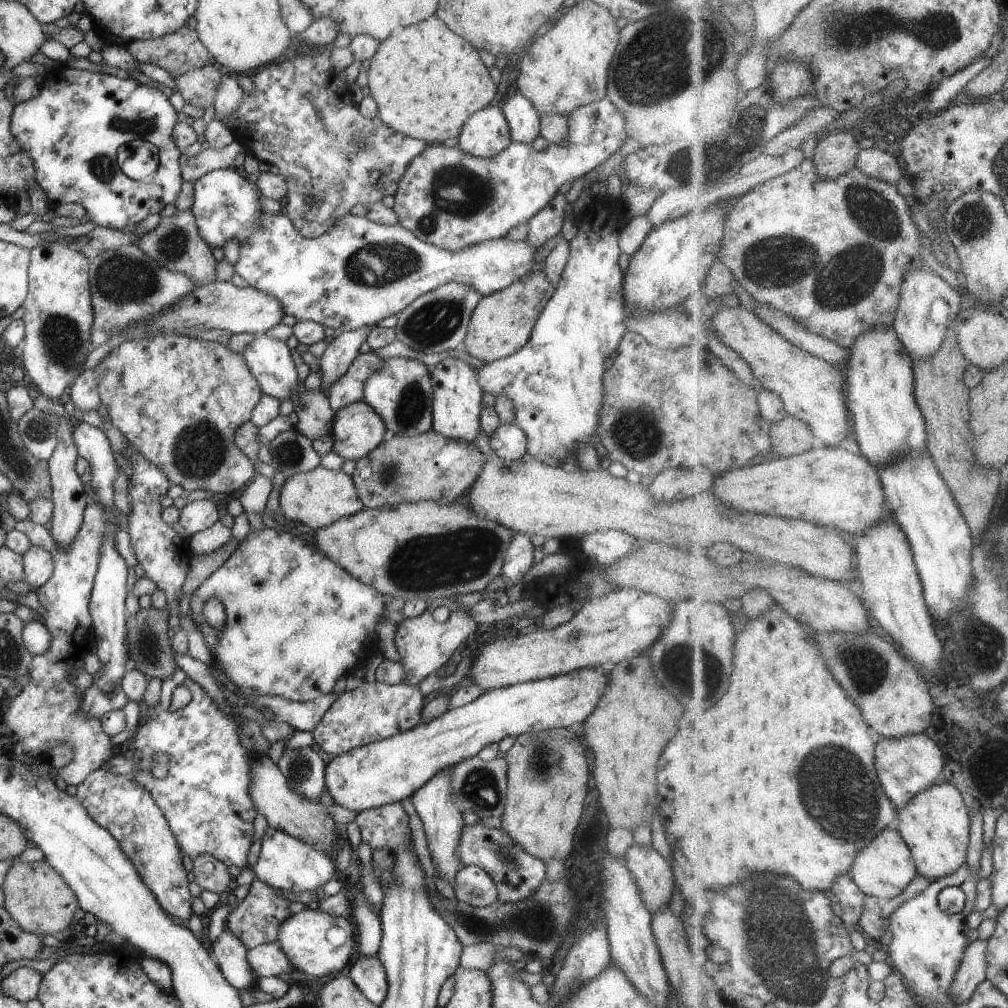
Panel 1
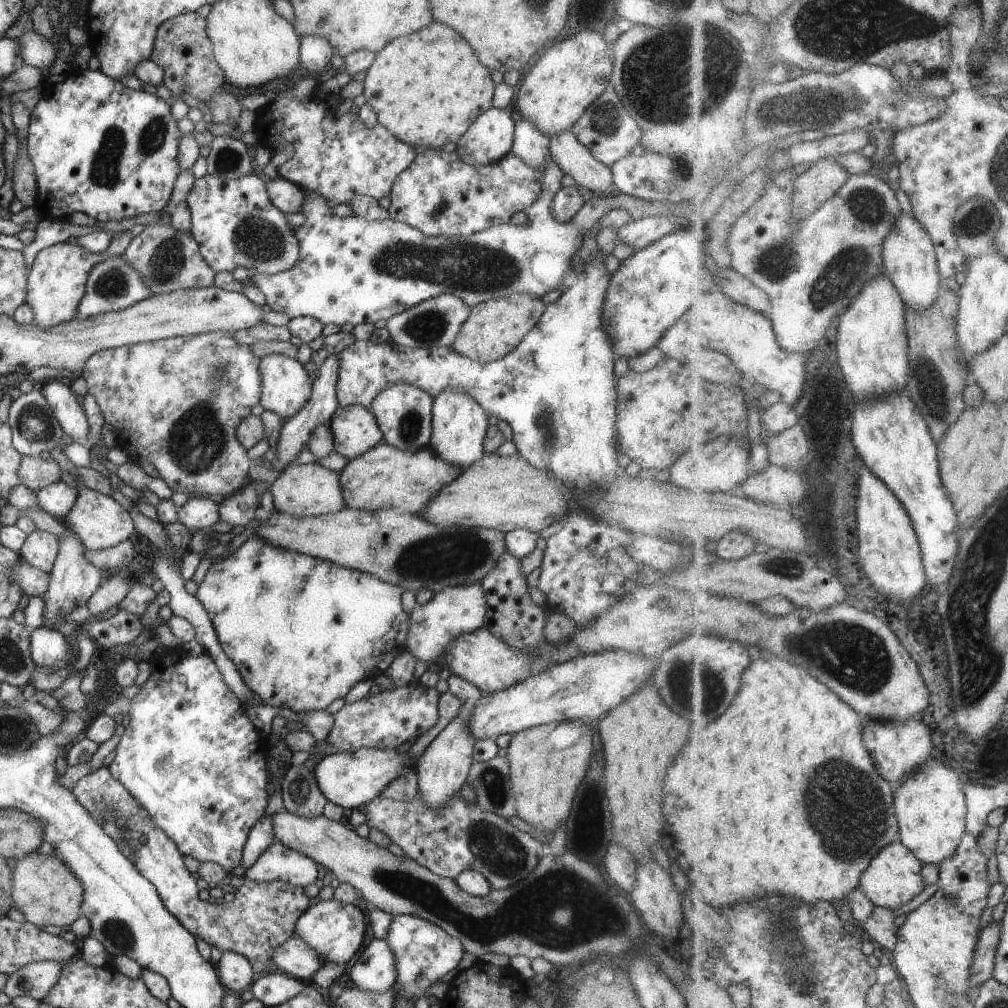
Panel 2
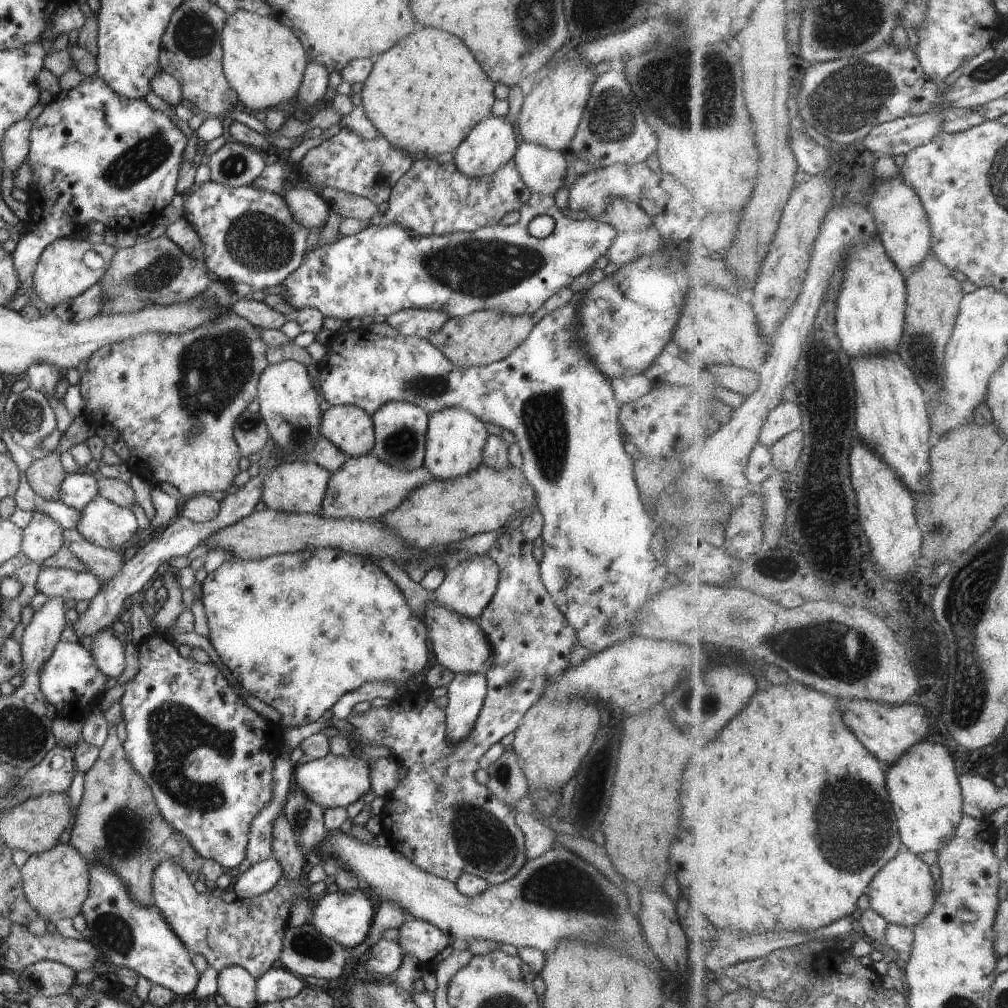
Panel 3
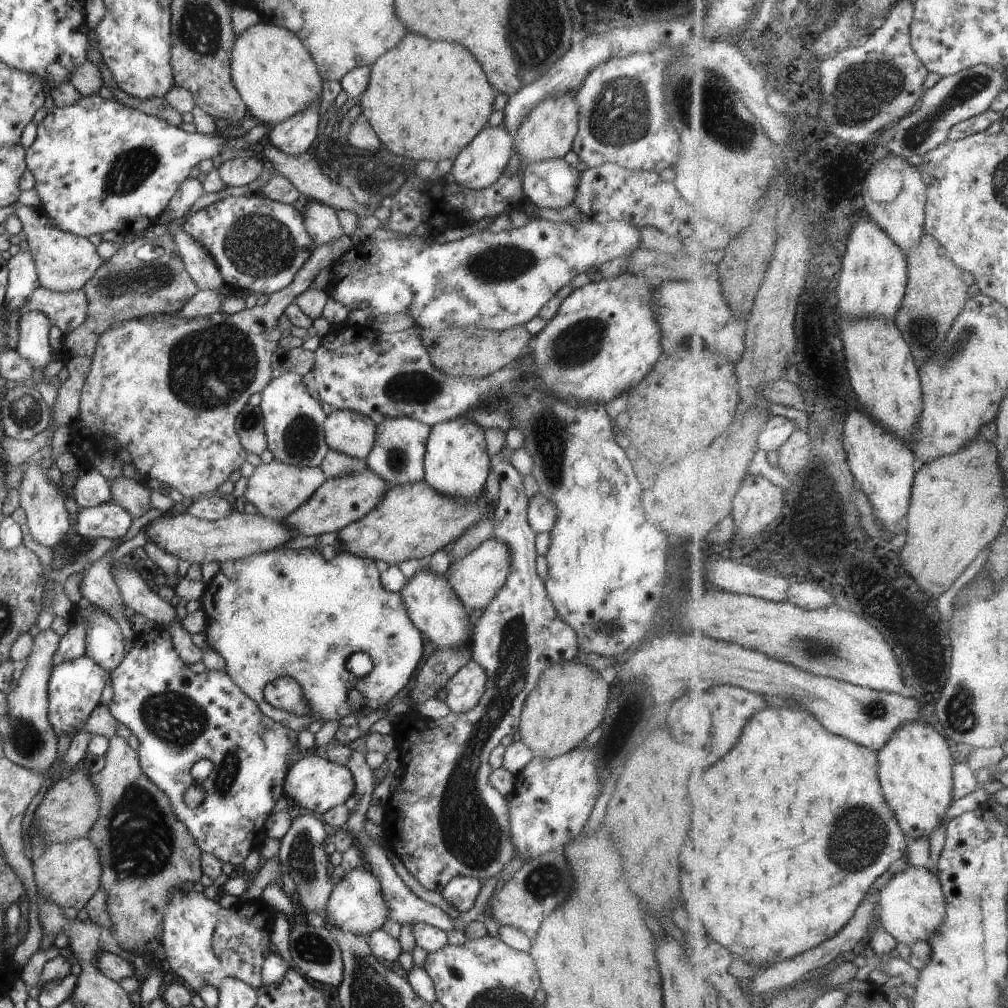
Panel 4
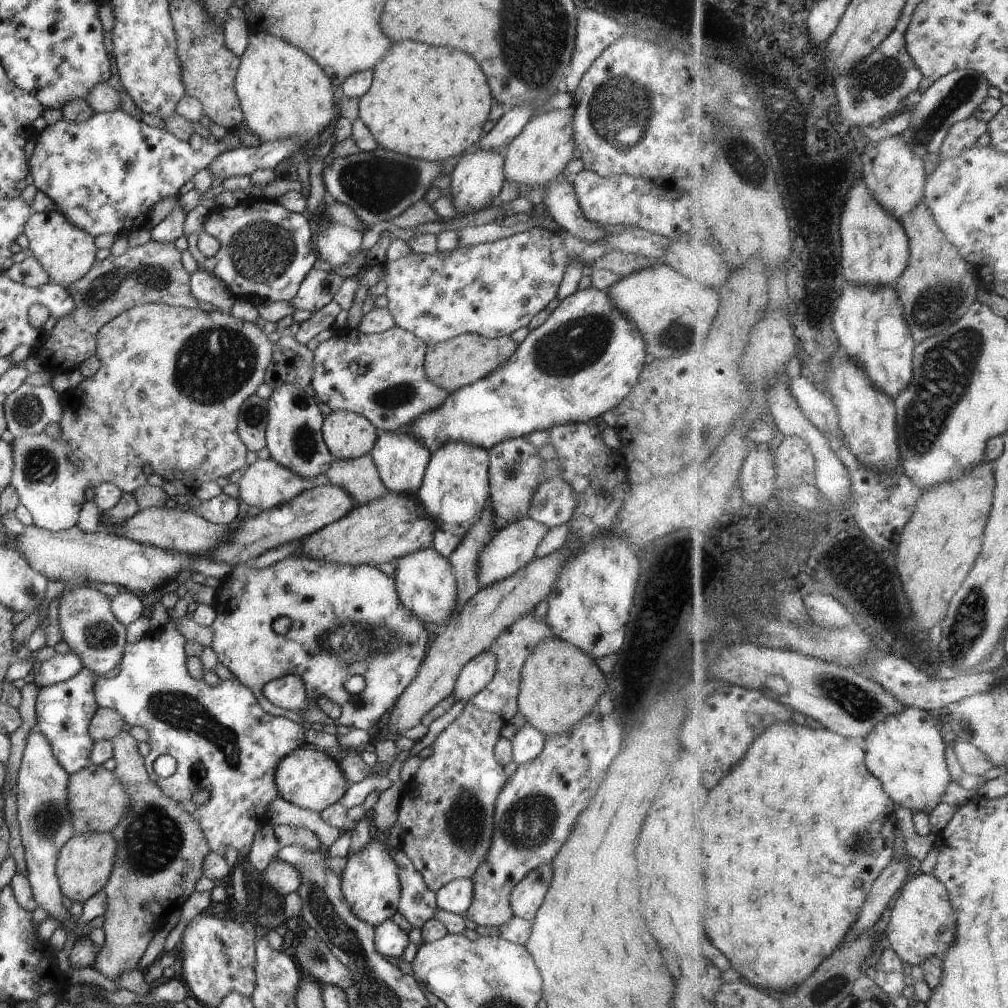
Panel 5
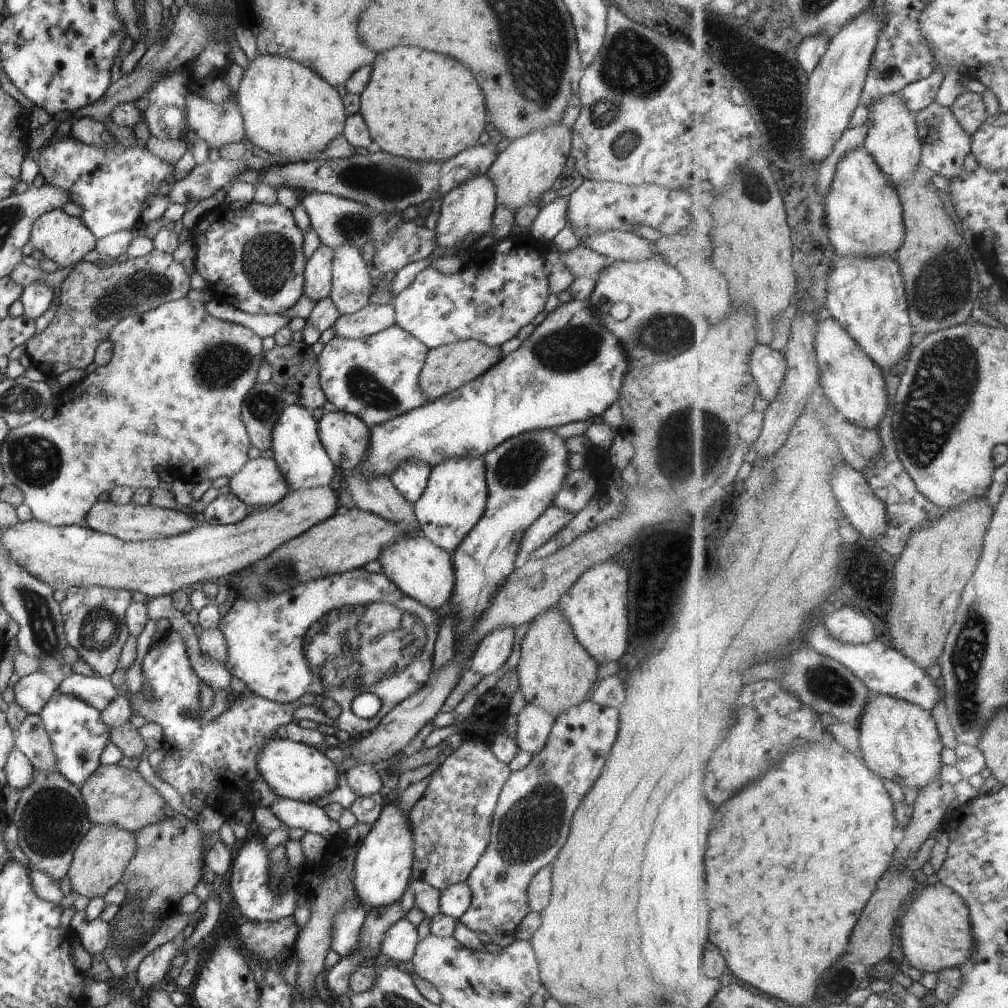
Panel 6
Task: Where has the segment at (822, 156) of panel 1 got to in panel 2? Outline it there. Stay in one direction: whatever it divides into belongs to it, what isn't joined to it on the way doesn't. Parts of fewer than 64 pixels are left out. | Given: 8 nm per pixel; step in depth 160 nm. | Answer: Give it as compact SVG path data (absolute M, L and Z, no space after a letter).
M835 157L821 159L797 178L794 190L794 220L803 221L828 200L834 199L850 179Z

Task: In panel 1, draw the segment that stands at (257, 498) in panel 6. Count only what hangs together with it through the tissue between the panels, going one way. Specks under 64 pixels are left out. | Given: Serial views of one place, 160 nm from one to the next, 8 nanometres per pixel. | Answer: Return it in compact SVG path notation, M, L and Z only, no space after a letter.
M317 465L307 472L285 478L279 489L278 506L285 518L295 522L300 521L301 524L309 526L312 530L363 510L352 478L340 469L326 469L321 465Z

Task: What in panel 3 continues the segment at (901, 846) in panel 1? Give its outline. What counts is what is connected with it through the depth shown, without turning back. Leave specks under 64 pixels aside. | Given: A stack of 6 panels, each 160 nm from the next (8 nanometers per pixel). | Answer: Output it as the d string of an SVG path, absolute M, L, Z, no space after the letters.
M903 848L871 881L867 890L870 907L890 925L915 928L936 905L938 883L933 880L929 865L919 855Z

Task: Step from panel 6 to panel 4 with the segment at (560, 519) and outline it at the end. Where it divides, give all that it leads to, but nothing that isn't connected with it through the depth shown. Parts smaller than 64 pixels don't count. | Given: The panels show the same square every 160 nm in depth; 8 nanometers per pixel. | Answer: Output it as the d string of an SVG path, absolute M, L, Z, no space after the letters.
M489 537L461 560L450 563L445 574L447 582L469 613L482 610L504 585L510 571L510 558L508 546L495 537Z

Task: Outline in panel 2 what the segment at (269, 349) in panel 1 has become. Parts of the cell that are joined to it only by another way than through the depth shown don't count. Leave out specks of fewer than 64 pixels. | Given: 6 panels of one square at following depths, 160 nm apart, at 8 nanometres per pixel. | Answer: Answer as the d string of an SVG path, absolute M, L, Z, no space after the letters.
M277 353L266 354L259 359L258 371L261 383L258 404L264 410L277 414L280 420L291 418L310 397L312 382L303 367L303 361Z

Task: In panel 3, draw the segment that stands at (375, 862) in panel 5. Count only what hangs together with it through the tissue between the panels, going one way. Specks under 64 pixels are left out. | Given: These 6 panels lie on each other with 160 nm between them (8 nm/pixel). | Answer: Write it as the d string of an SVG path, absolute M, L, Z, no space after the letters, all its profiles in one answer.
M359 890L337 891L333 894L326 893L317 900L315 908L311 910L308 923L315 932L319 932L325 938L331 938L335 944L339 944L345 950L355 948L363 942L373 918L373 904L367 900L367 896L363 892Z

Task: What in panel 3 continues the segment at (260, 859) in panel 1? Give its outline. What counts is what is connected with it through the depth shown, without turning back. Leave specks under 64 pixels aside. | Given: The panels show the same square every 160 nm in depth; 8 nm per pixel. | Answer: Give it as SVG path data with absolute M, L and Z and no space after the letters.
M269 856L245 870L233 884L233 892L236 898L263 895L280 880L281 874L283 872L279 862L273 856Z

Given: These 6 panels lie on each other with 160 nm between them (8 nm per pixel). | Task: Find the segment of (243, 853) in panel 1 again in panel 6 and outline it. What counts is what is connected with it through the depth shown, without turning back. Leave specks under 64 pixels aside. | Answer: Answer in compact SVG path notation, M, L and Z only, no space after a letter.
M169 629L166 633L141 660L142 678L147 680L147 686L153 692L153 702L145 702L140 692L130 696L126 690L116 689L107 678L84 677L77 673L59 680L56 692L81 699L99 712L109 706L113 697L119 693L125 695L130 702L131 714L142 716L147 722L154 722L162 728L160 748L163 751L163 760L158 778L180 794L185 806L199 813L201 806L207 806L207 794L218 788L218 796L225 800L224 804L231 794L239 793L245 802L245 808L250 808L253 804L250 796L251 783L260 778L256 771L259 749L267 744L269 739L277 737L279 727L291 723L295 716L295 711L291 710L295 710L301 702L295 699L295 704L280 705L246 691L243 692L242 698L231 699L226 710L215 719L209 723L203 722L199 716L198 704L200 680L189 666L183 639L177 631Z

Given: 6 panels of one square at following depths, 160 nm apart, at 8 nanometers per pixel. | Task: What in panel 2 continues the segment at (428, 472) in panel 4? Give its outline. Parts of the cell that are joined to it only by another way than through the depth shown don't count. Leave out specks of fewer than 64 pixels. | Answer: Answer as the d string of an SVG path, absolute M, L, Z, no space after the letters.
M445 389L434 396L431 409L431 434L429 448L441 460L461 470L473 464L484 454L483 443L486 435L487 415L471 397L461 391Z

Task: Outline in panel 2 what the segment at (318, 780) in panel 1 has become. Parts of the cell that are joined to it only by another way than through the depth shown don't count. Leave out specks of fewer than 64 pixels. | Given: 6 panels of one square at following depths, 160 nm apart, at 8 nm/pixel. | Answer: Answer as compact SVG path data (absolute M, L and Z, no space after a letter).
M303 763L289 764L280 791L284 810L298 817L318 817L327 804L316 785L313 770L307 770Z

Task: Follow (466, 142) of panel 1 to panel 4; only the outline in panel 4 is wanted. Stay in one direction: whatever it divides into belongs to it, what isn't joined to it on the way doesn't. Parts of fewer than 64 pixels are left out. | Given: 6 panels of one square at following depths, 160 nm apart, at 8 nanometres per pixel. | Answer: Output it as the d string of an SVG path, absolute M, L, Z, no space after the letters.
M501 126L483 127L453 159L452 165L447 173L460 187L474 191L493 184L497 177L503 172L511 149L513 148L512 136Z

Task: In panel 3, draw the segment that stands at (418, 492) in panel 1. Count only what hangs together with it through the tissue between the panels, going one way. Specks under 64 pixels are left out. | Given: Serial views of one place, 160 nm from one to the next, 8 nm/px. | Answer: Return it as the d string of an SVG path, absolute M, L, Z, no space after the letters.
M368 451L359 457L349 457L335 472L330 474L327 490L321 504L321 515L348 520L379 520L383 514L397 508L407 496L431 480L427 468L419 466L413 470L395 470L377 459Z

